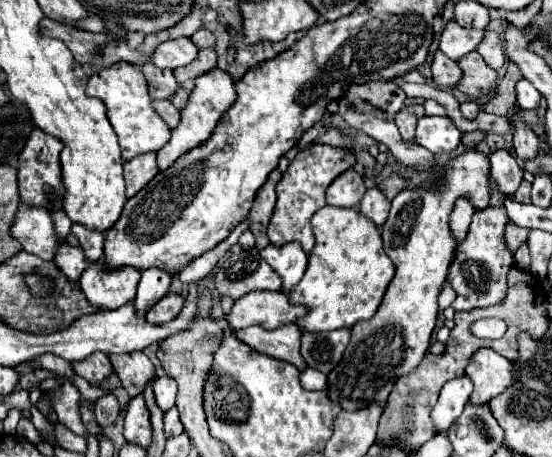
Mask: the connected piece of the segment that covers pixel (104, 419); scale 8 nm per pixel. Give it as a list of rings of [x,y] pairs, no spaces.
[[[108,393],[96,401],[96,421],[100,427],[108,427],[120,415],[120,401],[114,393]]]

